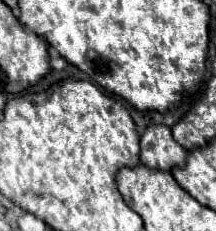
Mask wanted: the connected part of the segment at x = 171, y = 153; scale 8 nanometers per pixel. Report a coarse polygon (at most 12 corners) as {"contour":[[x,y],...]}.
{"contour":[[165,124],[141,134],[141,164],[171,170],[187,150]]}

